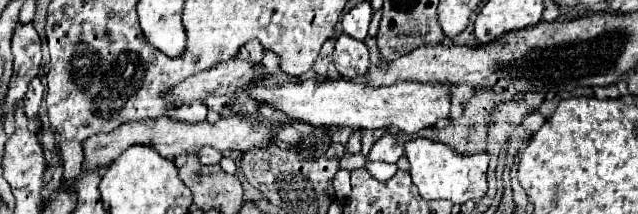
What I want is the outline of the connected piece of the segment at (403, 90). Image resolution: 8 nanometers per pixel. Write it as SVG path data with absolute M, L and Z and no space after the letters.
M345 78L303 82L287 82L269 88L265 82L259 90L251 90L259 102L285 114L291 120L307 122L311 126L349 126L349 128L395 128L405 134L415 134L421 128L435 126L437 120L449 118L451 112L451 82L419 82L399 80L385 88L369 88Z

